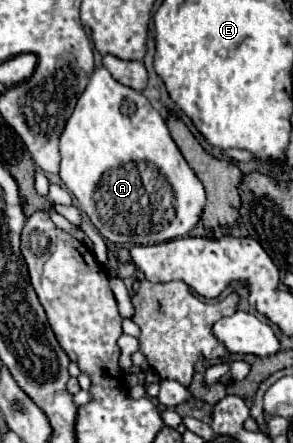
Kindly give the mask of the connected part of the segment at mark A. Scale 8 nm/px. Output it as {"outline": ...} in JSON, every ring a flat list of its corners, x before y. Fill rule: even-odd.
{"outline":[[104,66,94,70,64,126,60,156,62,182,78,198,80,210,86,212,98,232,114,244,160,244,186,236,200,220,202,204,206,200,202,182,172,140,164,118,152,108,142,92,114,80]]}

